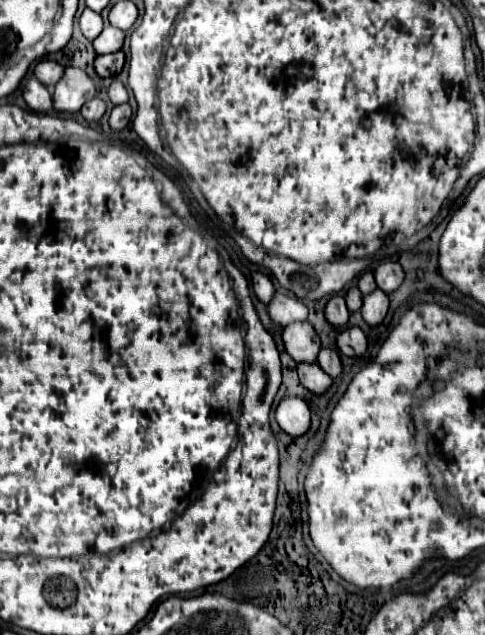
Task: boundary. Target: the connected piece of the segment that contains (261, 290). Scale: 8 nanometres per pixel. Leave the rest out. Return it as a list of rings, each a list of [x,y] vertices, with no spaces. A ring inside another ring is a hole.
[[[253,272],[251,280],[253,280],[253,292],[257,294],[257,298],[259,298],[263,304],[269,304],[269,300],[273,298],[273,292],[275,292],[273,282],[269,280],[269,276],[263,274],[263,272]]]

